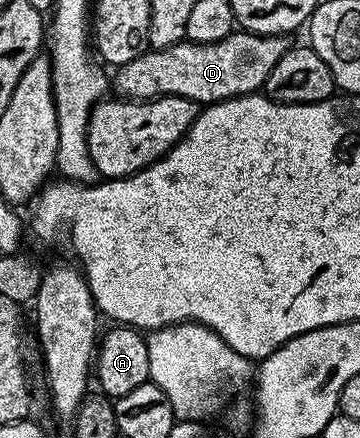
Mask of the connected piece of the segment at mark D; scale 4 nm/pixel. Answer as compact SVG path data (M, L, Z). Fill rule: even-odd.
M234 31L228 33L223 39L208 45L207 43L195 43L191 40L180 41L178 45L172 45L166 49L150 48L143 55L131 59L131 63L120 66L112 74L111 85L116 96L131 101L152 101L155 97L186 97L189 101L195 101L202 106L211 105L214 101L226 101L232 97L244 97L246 93L256 93L264 86L265 81L271 75L275 63L291 45L284 36L264 37L258 33Z

